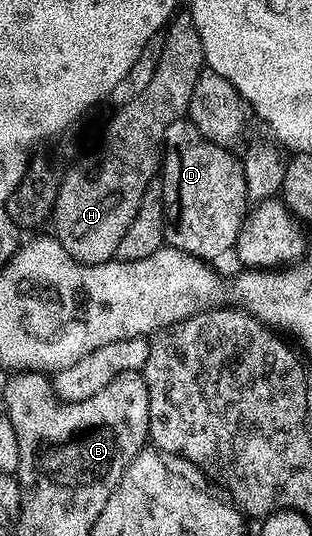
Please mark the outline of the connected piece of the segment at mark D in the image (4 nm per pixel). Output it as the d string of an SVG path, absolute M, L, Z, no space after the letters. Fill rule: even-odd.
M190 119L169 123L169 131L165 131L165 152L161 158L161 188L163 216L167 219L163 240L170 248L184 249L204 259L227 252L230 254L236 248L238 233L243 230L243 220L248 214L249 198L243 162L231 152L228 146L205 139Z

